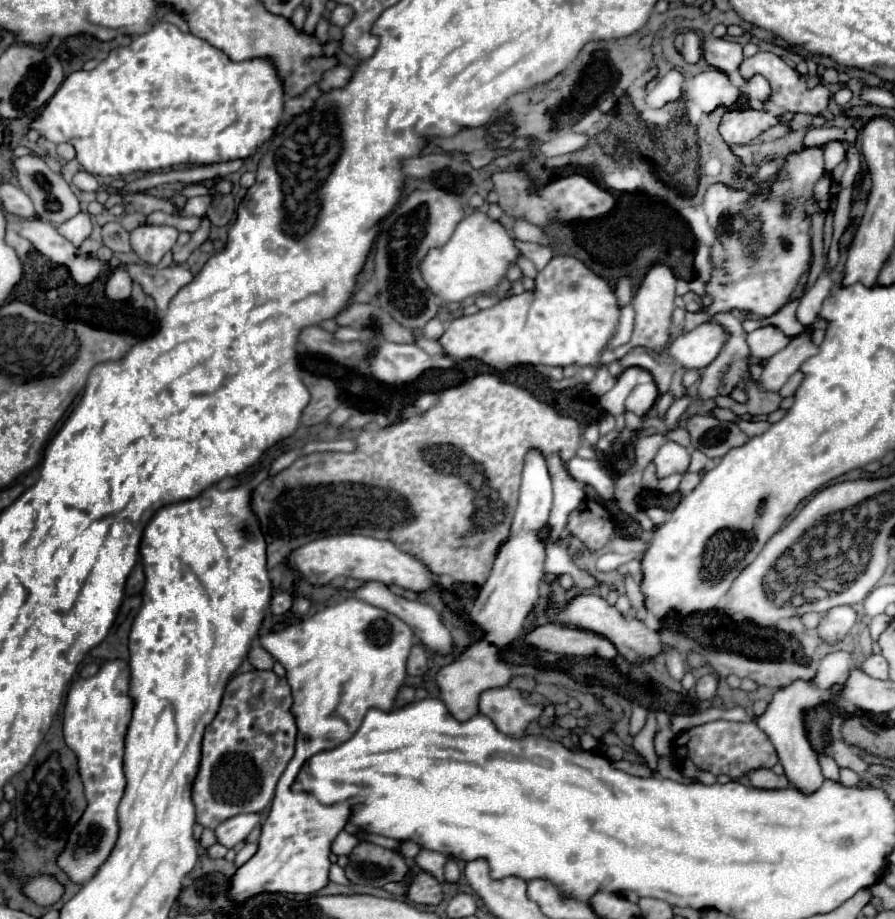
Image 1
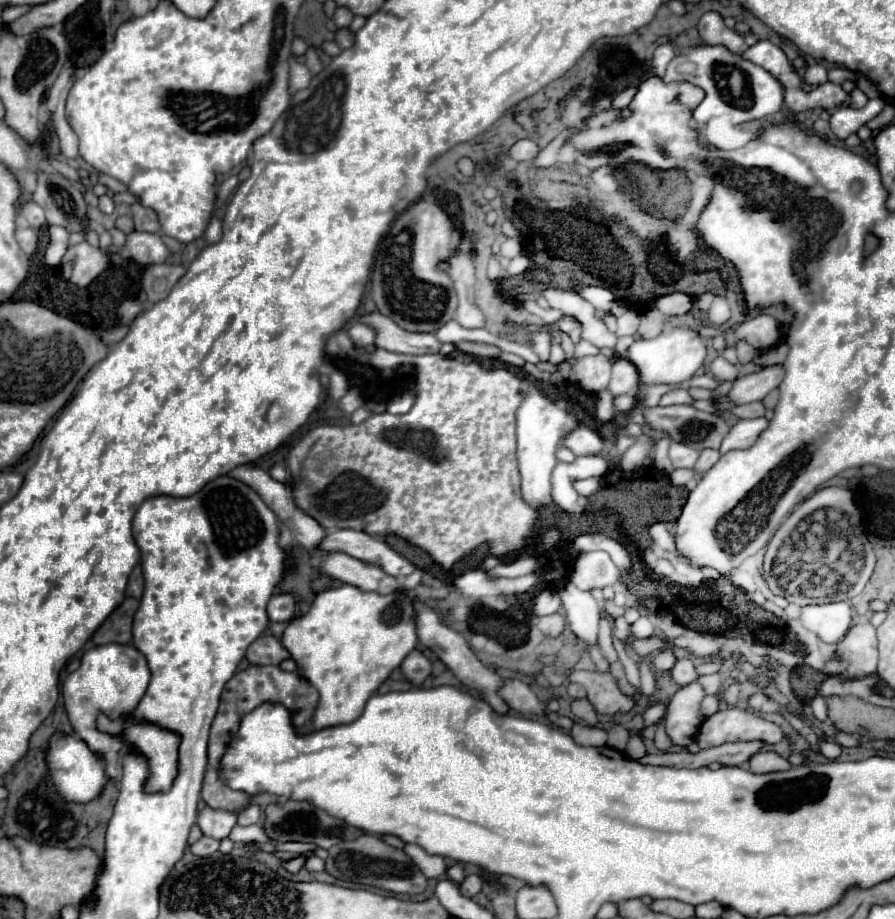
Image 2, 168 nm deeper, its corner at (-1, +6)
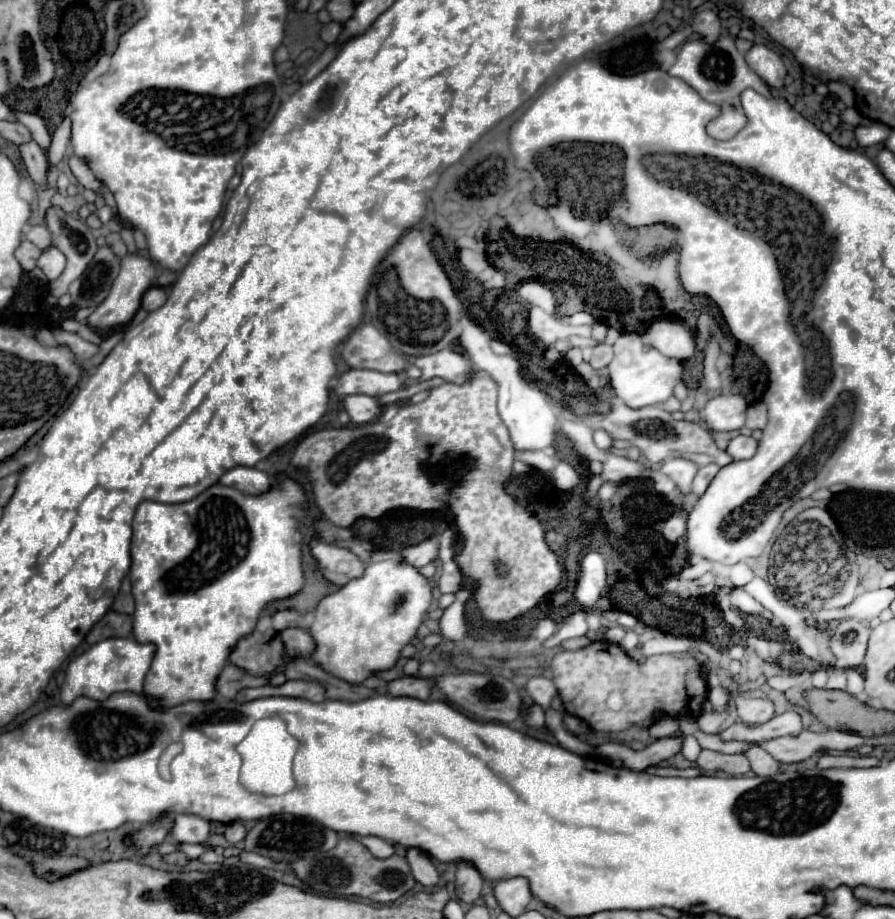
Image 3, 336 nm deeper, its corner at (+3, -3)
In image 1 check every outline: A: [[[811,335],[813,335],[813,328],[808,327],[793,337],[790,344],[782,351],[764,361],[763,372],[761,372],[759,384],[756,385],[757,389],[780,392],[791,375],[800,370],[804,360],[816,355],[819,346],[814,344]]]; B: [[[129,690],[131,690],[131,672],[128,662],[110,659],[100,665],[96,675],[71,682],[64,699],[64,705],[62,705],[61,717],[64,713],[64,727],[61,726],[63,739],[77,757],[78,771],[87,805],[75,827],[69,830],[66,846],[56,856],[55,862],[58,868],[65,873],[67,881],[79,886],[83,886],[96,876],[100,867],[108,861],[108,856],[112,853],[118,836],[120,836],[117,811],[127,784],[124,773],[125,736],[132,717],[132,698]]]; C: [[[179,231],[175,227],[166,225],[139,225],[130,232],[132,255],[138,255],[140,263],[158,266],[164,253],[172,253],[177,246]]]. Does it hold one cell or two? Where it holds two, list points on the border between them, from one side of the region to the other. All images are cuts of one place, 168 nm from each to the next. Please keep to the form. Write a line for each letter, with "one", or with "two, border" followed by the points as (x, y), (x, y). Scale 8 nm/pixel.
A: one
B: one
C: one

